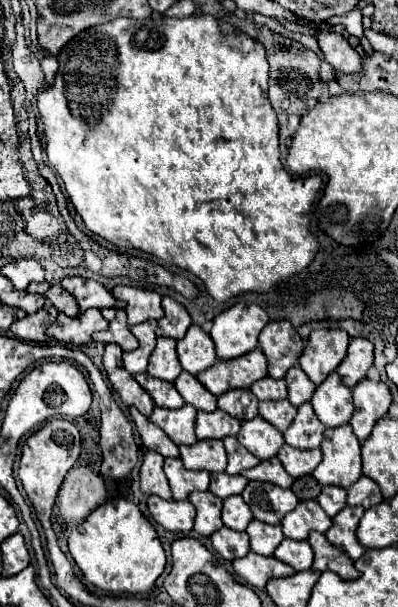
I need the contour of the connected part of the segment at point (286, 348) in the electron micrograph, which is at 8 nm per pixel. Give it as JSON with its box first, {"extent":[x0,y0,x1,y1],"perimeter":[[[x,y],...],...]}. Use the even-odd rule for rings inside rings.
{"extent":[260,320,302,378],"perimeter":[[[288,320],[268,322],[260,334],[260,348],[268,358],[268,376],[284,378],[302,354],[302,338]]]}

